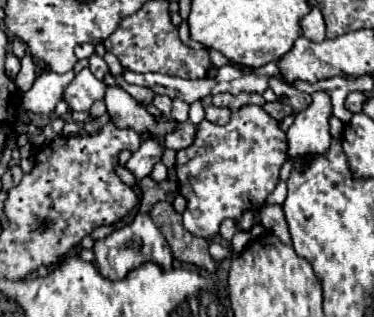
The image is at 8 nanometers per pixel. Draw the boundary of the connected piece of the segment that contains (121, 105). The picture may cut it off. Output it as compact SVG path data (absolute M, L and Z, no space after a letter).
M108 86L104 102L110 120L118 128L134 128L138 134L150 132L152 138L164 138L178 128L178 122L174 118L166 118L164 114L156 118L148 114L148 110L122 88Z

